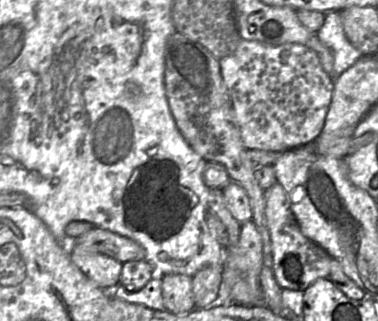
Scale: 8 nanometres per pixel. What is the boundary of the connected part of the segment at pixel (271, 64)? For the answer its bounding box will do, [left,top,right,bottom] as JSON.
[219,39,335,152]

